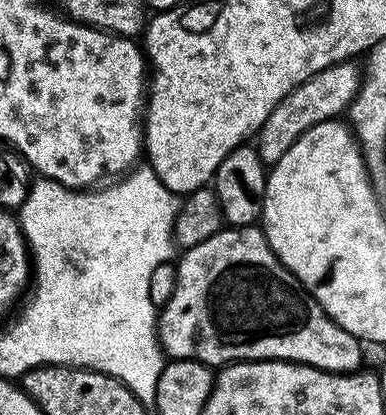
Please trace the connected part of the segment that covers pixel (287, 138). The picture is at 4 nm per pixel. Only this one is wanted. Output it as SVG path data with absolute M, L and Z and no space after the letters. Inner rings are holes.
M346 62L319 70L319 74L307 78L307 82L291 90L291 94L287 94L287 98L283 98L283 102L271 110L271 118L263 122L255 137L257 153L265 165L279 162L279 158L283 158L283 154L287 154L287 150L291 150L291 146L295 146L295 142L299 142L299 138L311 130L311 126L324 120L338 119L348 109L349 103L357 97L363 79L362 69L353 64L356 63Z

